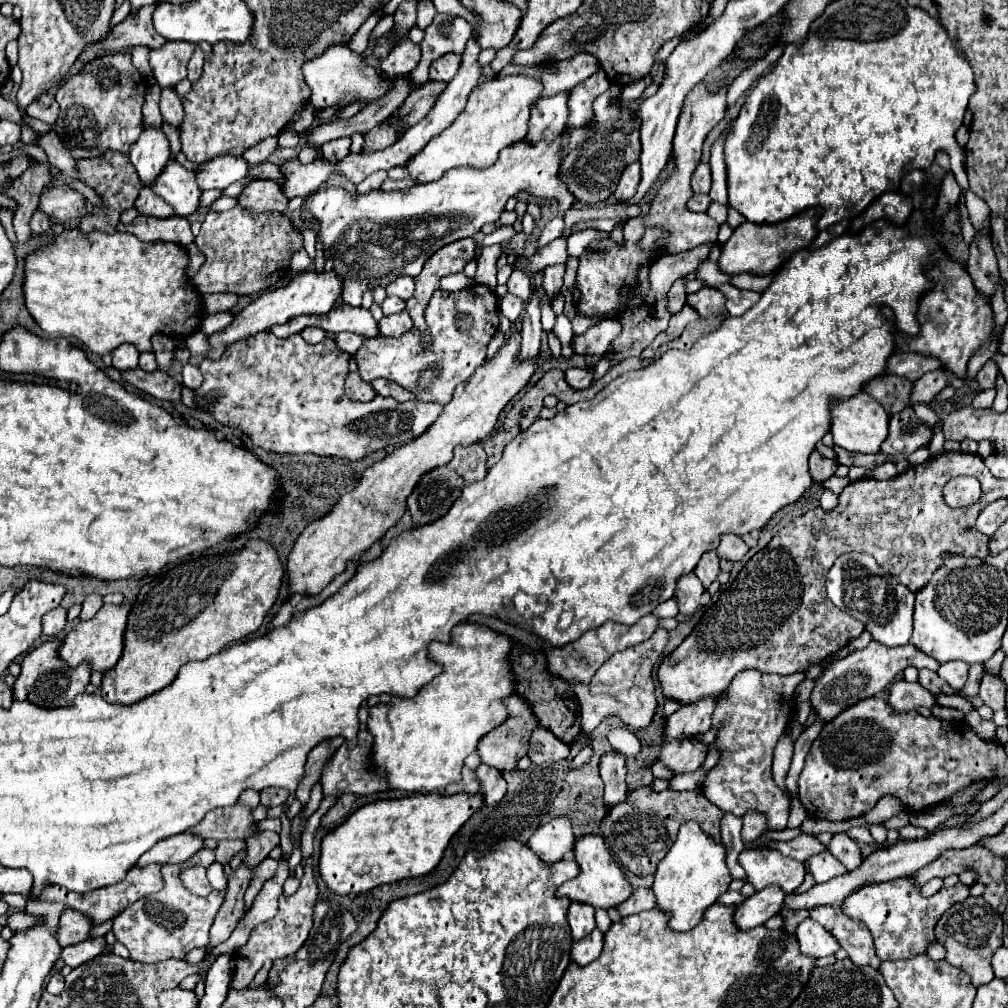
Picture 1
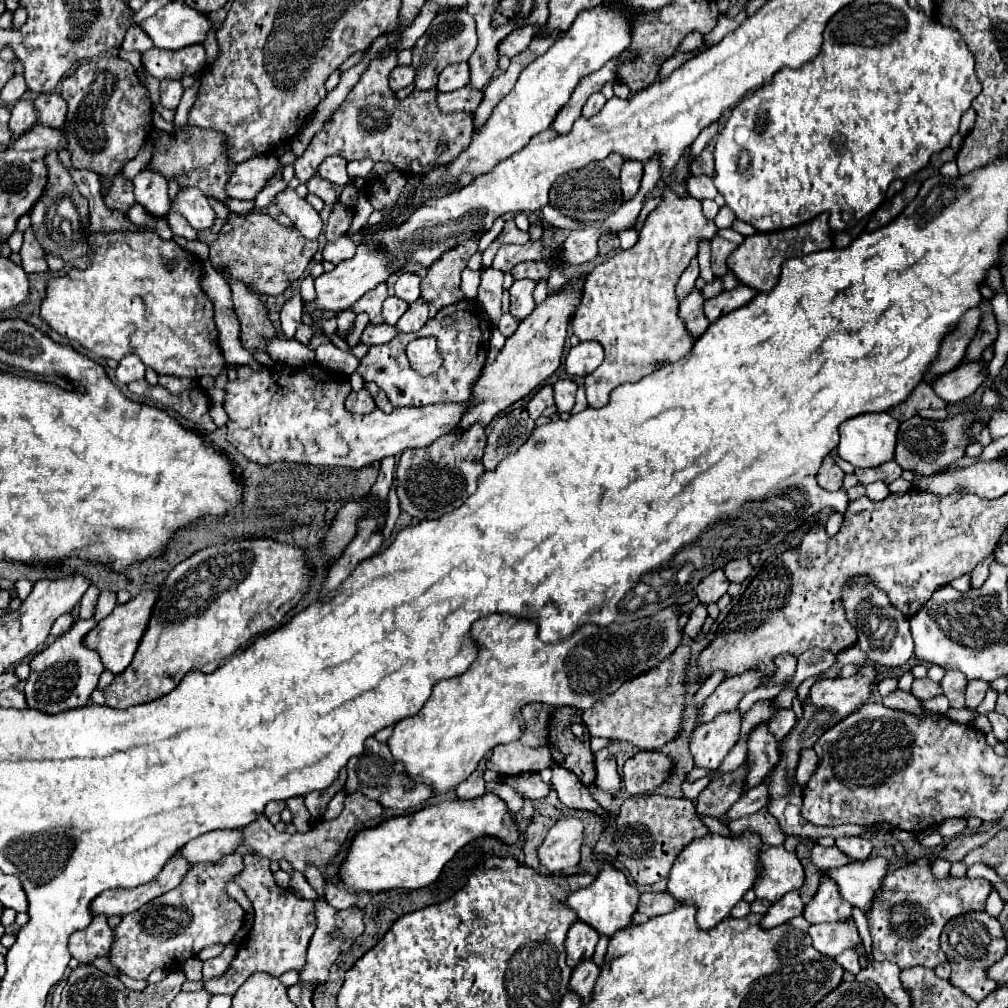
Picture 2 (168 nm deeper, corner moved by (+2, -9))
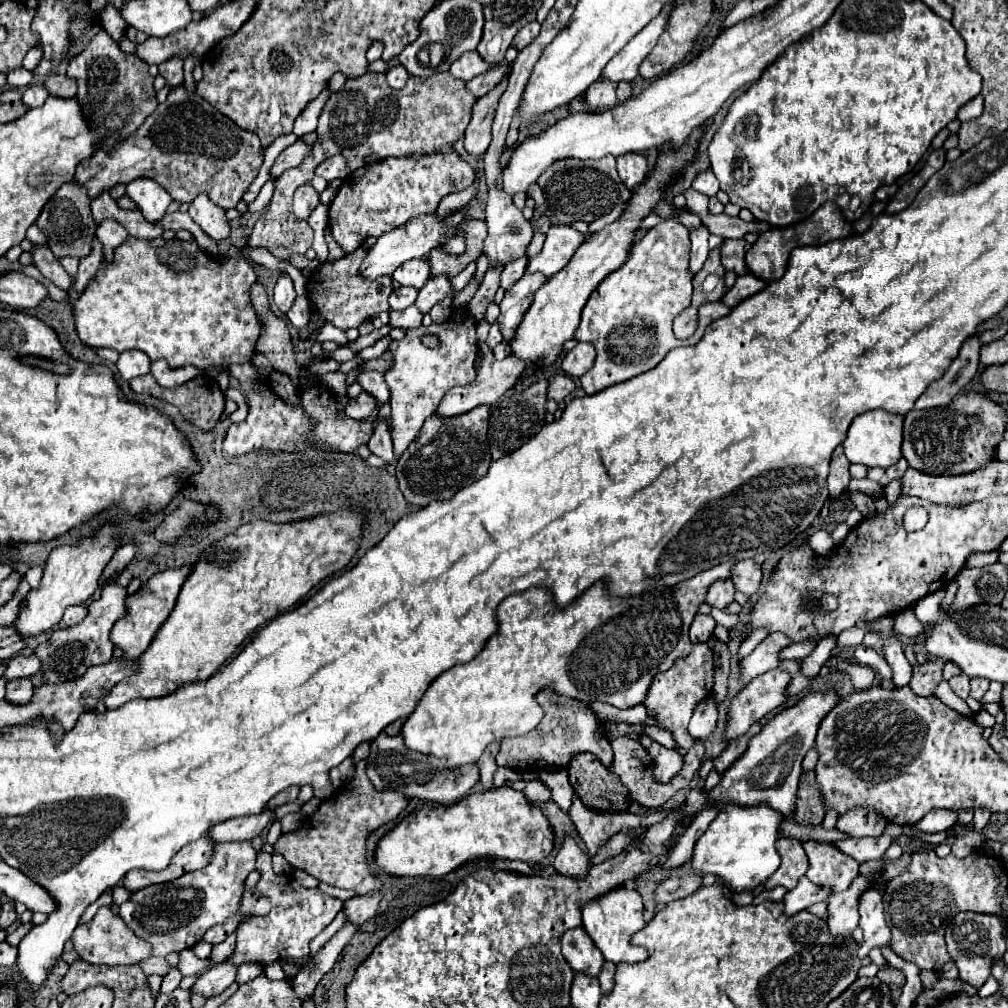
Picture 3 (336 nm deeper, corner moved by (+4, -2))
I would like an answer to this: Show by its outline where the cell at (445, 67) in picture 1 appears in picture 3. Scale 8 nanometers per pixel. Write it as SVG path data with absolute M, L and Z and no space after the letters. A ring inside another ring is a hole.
M469 52L469 54L463 54L461 58L457 58L451 68L449 68L449 74L453 78L459 78L463 82L469 82L471 78L483 74L485 70L489 70L491 66L477 54L477 52Z

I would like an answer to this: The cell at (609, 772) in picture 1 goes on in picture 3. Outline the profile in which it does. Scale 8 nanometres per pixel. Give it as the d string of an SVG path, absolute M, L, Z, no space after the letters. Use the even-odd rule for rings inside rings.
M547 688L541 690L535 700L543 708L543 714L545 714L543 720L535 730L531 730L525 736L503 738L499 754L495 758L497 766L507 766L513 770L531 770L531 768L541 770L547 766L565 766L569 758L573 758L573 754L577 752L591 752L601 760L605 768L611 766L613 750L607 740L607 732L589 706L573 698L557 696L553 690L547 690Z

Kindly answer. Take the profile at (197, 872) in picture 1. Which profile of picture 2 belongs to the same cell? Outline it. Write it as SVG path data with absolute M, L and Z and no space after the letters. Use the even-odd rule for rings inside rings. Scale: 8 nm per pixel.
M245 855L245 869L241 875L235 877L249 899L253 901L255 909L255 923L241 943L235 959L229 963L227 971L221 977L213 977L203 981L203 987L209 993L227 993L235 995L237 989L247 981L249 975L255 971L265 971L269 975L281 975L289 969L303 969L307 957L307 945L311 933L315 931L315 903L299 899L289 889L283 889L275 883L275 877L269 869L269 859L261 855Z

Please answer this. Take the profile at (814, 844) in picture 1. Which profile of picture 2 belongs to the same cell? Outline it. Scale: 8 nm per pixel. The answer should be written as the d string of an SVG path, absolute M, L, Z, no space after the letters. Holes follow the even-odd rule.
M815 845L811 851L811 859L819 869L837 869L841 865L851 863L851 861L847 861L847 855L843 851L839 851L835 845L833 847Z

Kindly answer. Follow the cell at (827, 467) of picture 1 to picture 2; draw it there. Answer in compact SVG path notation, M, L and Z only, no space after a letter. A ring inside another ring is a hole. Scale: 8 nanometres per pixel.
M831 455L825 457L821 469L819 469L819 475L817 475L817 483L827 489L827 491L837 491L841 489L843 485L843 477L845 473L839 469L839 465L835 463L835 459Z

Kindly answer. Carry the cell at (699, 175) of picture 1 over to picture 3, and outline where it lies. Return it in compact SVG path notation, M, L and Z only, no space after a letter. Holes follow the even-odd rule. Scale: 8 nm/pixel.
M705 170L705 172L699 172L697 178L693 180L693 188L701 194L707 194L707 196L715 196L719 192L719 182L715 178L715 174L711 170Z

